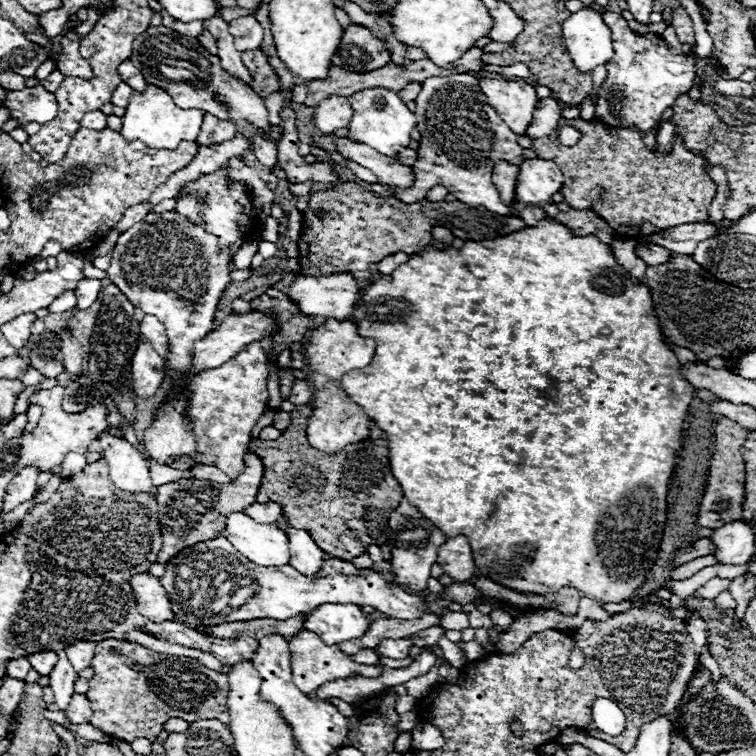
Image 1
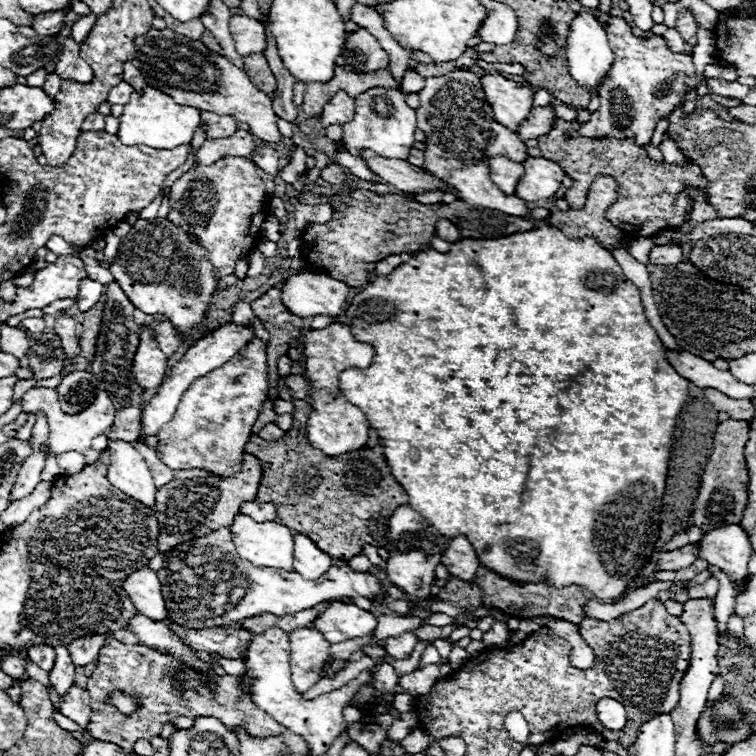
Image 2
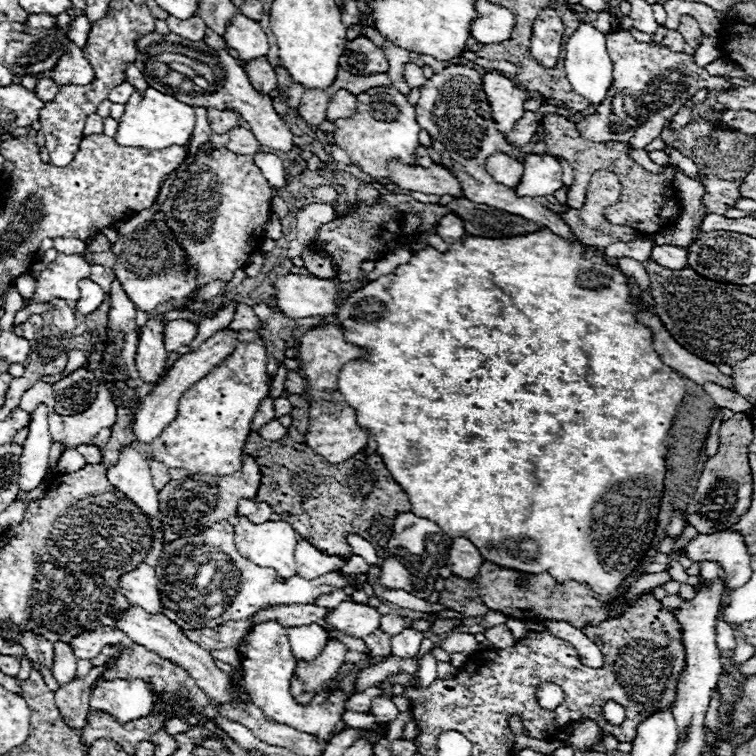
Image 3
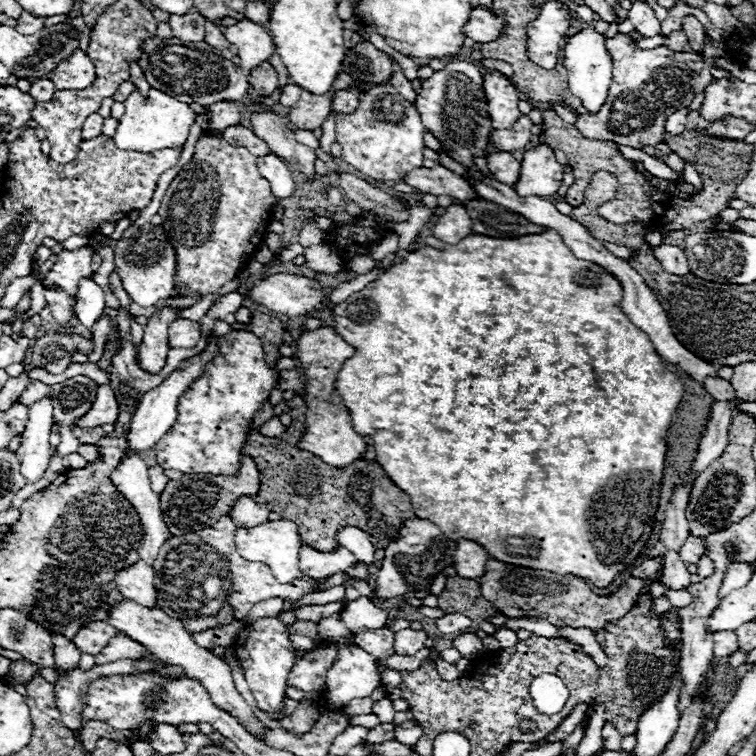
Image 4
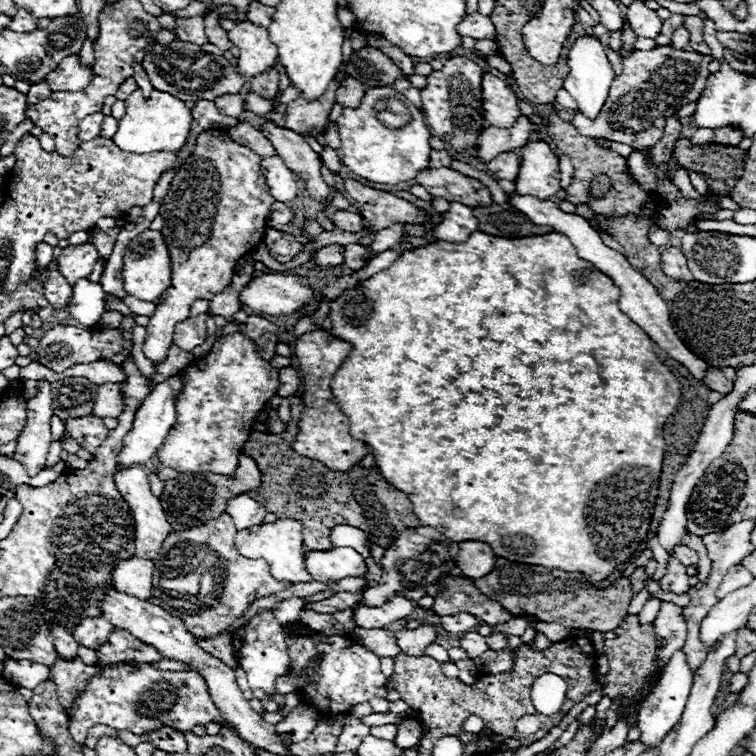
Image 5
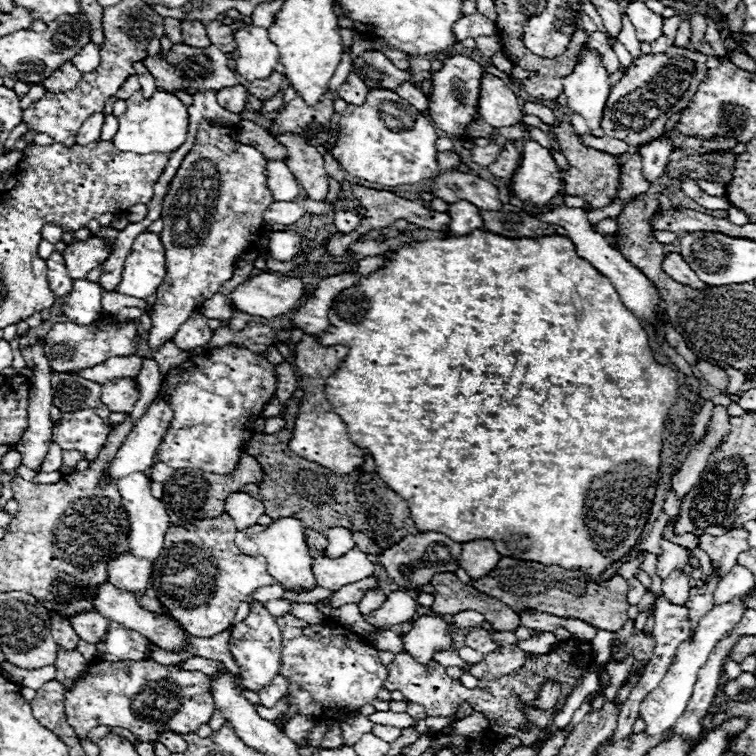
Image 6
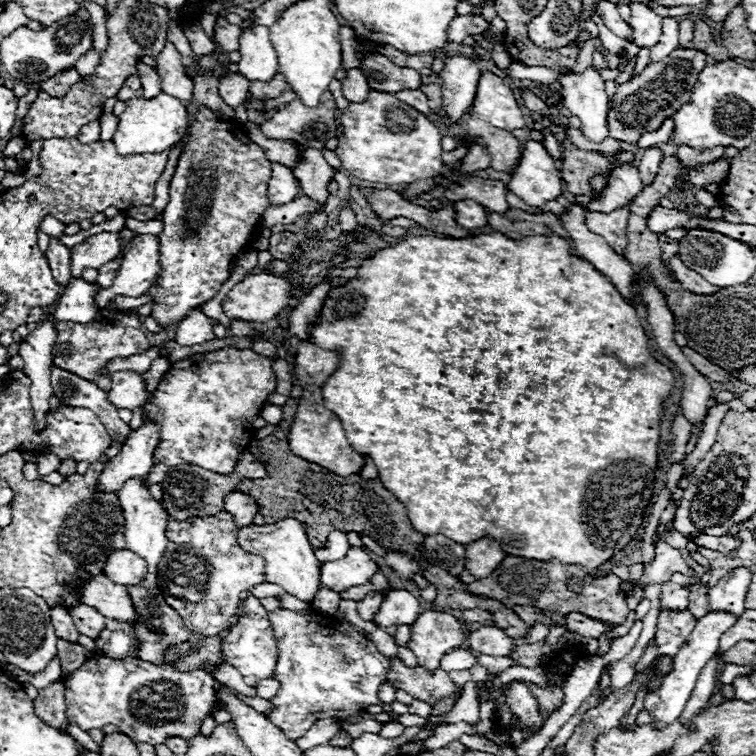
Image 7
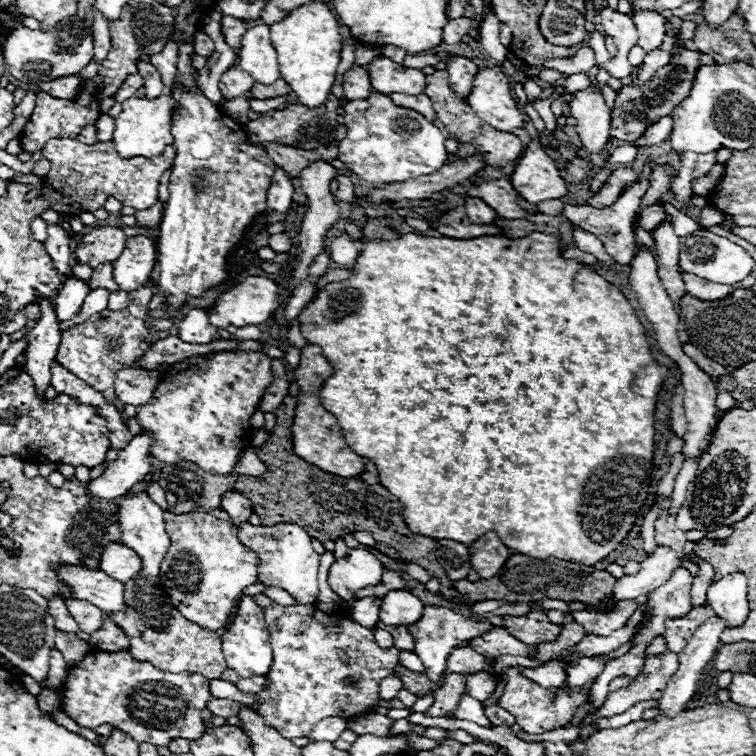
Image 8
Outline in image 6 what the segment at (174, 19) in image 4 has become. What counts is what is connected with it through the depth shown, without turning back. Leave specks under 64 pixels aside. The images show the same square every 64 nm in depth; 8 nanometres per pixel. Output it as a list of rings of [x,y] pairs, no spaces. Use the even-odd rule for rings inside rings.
[[[184,20],[180,24],[180,30],[182,30],[182,38],[188,46],[192,48],[208,48],[210,46],[210,40],[208,40],[208,34],[206,34],[206,26],[198,20]]]

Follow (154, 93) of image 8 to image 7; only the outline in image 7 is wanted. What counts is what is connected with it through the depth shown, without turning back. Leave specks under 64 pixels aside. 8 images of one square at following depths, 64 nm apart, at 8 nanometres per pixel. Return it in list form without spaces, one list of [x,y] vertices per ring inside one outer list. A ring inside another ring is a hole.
[[[138,62],[136,64],[136,74],[140,76],[140,80],[142,80],[142,90],[144,90],[144,98],[154,98],[154,96],[158,96],[160,92],[162,92],[162,88],[160,88],[160,76],[156,74],[156,70],[154,68],[148,68],[146,64],[142,64],[142,62]]]

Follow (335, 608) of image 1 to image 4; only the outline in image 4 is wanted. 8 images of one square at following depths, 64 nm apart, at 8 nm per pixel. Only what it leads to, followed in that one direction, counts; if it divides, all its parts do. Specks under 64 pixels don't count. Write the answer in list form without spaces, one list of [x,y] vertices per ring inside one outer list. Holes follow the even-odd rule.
[[[362,596],[344,608],[344,612],[340,614],[340,620],[346,624],[346,628],[352,634],[358,634],[358,632],[386,626],[388,610],[374,606],[368,598]]]

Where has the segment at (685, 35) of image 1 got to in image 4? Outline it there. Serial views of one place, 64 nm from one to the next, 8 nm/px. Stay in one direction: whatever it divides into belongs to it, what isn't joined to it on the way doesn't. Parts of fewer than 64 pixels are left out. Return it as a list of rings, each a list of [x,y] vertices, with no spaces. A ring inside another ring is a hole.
[[[686,16],[682,22],[682,30],[688,36],[688,44],[694,52],[700,52],[704,48],[704,30],[702,24],[694,16]]]

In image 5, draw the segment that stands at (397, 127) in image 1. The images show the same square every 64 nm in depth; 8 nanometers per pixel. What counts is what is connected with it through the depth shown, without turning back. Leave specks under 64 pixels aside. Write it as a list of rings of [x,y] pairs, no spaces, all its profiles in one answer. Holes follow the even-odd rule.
[[[368,88],[362,104],[358,108],[344,108],[342,116],[338,118],[338,132],[342,146],[338,148],[340,162],[354,174],[380,184],[400,184],[410,182],[418,176],[418,172],[430,168],[430,126],[426,126],[424,114],[404,100],[394,88]],[[386,100],[398,100],[408,110],[408,124],[402,128],[388,128],[378,118],[378,104]]]

